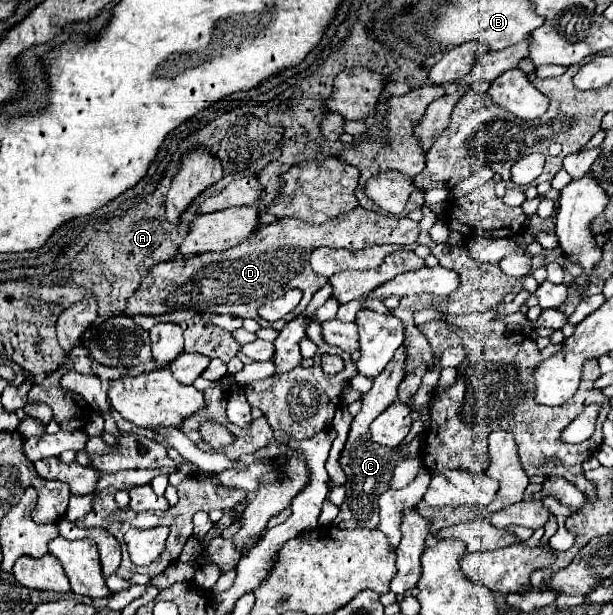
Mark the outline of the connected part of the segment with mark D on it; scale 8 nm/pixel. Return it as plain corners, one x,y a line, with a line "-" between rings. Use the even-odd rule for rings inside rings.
362,206
328,220
326,224
308,224
298,218
278,218
268,226
260,226
250,240
226,250
204,252
188,258
176,258
154,264
140,288
126,302
124,314
160,316
176,310
232,314
238,318
254,318
260,326
268,324
258,316
258,308
276,300
290,288
304,290
310,302
314,292
322,288
322,276
310,268
310,252
318,246
334,246
348,250
364,250
382,244
414,244
418,238
418,222
410,218
390,218

